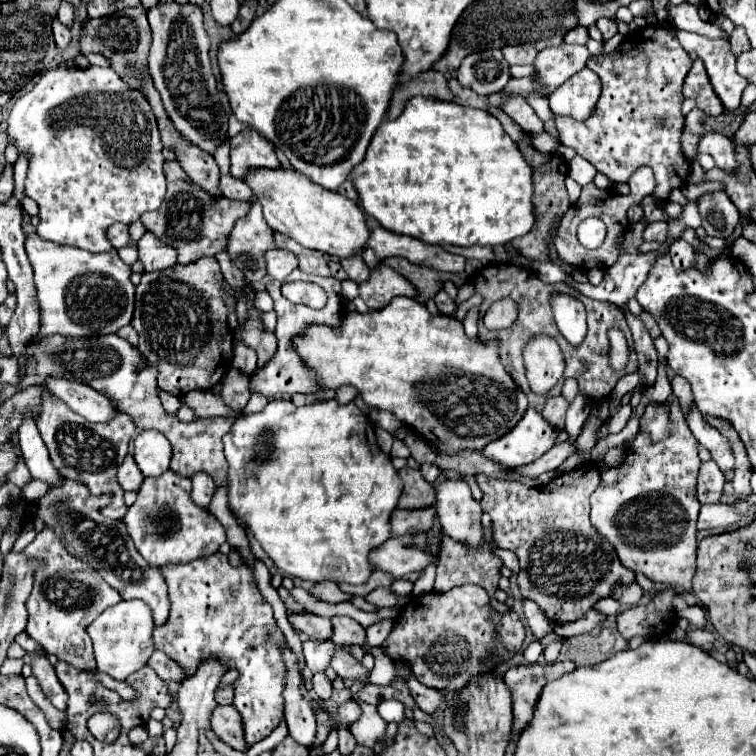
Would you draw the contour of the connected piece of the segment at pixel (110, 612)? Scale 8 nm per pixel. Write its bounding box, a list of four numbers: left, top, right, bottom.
[86,601,154,681]

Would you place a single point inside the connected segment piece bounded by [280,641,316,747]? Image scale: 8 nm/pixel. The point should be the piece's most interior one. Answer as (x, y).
(300, 719)

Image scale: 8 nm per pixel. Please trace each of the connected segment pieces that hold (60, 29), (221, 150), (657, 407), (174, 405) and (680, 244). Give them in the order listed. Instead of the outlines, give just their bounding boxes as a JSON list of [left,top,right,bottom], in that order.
[[52,17,70,49],[213,139,230,175],[640,403,668,441],[160,391,182,413],[670,239,696,271]]

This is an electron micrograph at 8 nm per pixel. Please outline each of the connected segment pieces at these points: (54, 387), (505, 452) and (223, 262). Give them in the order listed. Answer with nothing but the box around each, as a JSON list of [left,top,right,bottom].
[[46,379,118,423],[482,409,560,467],[216,251,244,297]]

